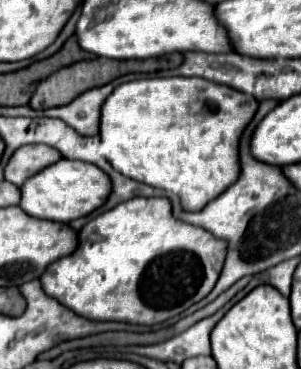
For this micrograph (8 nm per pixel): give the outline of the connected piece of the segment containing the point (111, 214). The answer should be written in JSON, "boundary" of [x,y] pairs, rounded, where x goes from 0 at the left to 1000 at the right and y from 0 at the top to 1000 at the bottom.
{"boundary":[[[439,537],[425,547],[392,553],[372,569],[319,585],[312,596],[299,596],[266,623],[266,634],[259,634],[259,672],[252,672],[252,683],[239,683],[233,694],[213,694],[213,699],[186,705],[179,715],[166,715],[133,759],[140,759],[146,791],[159,802],[179,802],[193,818],[206,818],[213,829],[226,829],[233,840],[246,840],[252,851],[266,851],[279,862],[299,862],[299,867],[392,867],[392,873],[505,883],[505,878],[532,878],[545,867],[558,867],[558,862],[571,862],[585,851],[605,851],[618,835],[631,835],[638,824],[651,824],[658,813],[691,802],[698,786],[711,780],[711,770],[731,753],[731,737],[738,737],[738,721],[744,721],[744,699],[751,699],[751,656],[738,656],[731,645],[704,645],[704,634],[691,623],[678,623],[678,618],[631,612],[631,607],[578,591],[571,585],[571,547],[558,537]]]}

